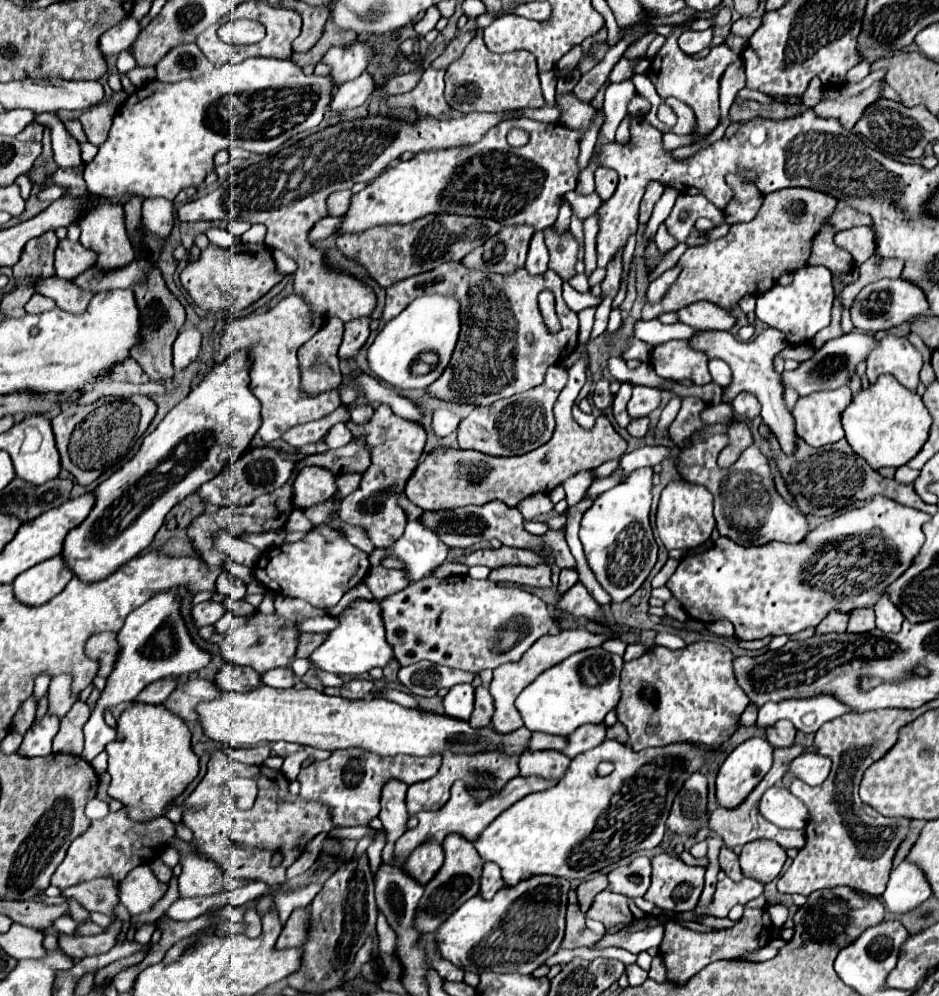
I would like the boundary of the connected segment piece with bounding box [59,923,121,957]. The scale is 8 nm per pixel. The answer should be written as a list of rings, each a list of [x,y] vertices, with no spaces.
[[[109,925],[103,933],[99,935],[89,935],[89,937],[69,937],[69,935],[59,935],[59,947],[65,951],[69,957],[87,957],[87,955],[99,955],[109,951],[119,935],[119,925]]]

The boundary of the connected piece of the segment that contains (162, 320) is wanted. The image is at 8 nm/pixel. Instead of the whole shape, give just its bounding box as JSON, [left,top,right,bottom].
[131,271,185,379]

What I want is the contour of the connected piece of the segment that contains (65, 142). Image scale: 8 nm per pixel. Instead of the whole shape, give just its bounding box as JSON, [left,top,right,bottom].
[35,113,81,167]

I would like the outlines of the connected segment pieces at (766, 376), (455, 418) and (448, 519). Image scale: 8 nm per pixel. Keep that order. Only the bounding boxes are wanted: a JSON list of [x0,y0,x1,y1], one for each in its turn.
[[689,327,795,453],[431,409,459,437],[419,501,575,567]]

